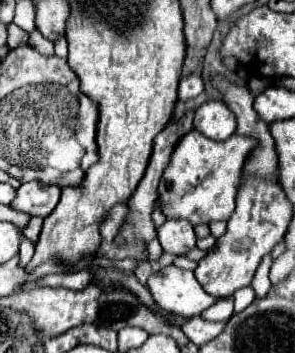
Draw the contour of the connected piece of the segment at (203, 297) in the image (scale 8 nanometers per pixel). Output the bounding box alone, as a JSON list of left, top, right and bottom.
[148,265,218,317]

